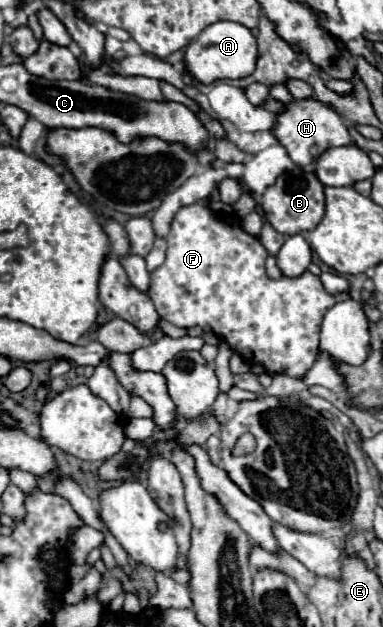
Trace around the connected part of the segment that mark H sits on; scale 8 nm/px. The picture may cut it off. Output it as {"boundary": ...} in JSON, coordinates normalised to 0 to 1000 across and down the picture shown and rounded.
{"boundary":[[[828,158],[755,164],[749,177],[728,180],[723,199],[713,203],[713,215],[728,222],[728,228],[739,228],[755,250],[786,266],[822,260],[828,250],[864,234],[890,234],[890,231],[916,228],[916,219],[906,212],[896,190],[864,171],[833,164]]]}

